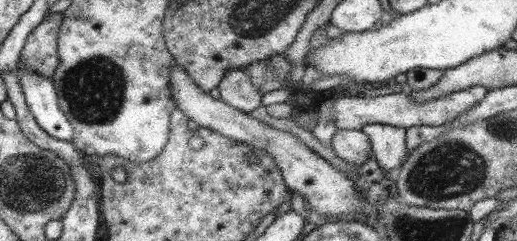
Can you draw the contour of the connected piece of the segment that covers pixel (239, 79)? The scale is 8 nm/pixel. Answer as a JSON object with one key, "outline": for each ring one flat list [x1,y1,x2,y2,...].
{"outline":[[243,69,226,70,217,87,220,90,220,99,234,108,250,112,261,106,263,95,260,90,254,88]]}

